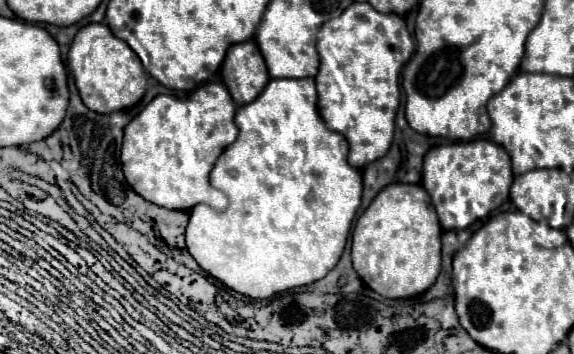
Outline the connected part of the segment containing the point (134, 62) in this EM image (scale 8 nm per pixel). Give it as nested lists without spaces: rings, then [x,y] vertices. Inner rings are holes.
[[[86,24],[78,30],[68,52],[68,68],[74,76],[82,102],[92,112],[110,114],[134,106],[146,90],[146,70],[136,52],[116,38],[106,24]]]

